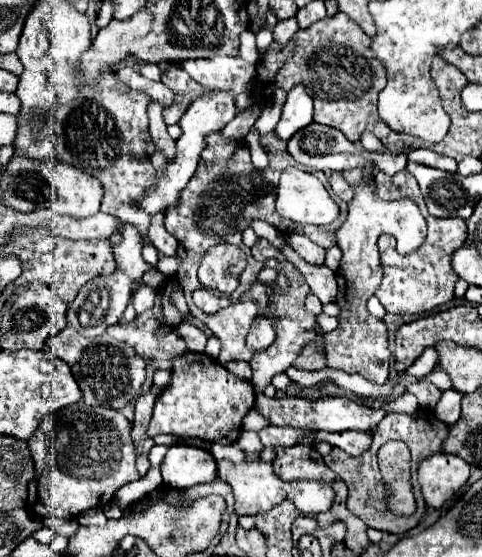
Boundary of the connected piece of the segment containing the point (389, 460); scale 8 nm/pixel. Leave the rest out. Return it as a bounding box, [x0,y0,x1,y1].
[377,442,416,516]

